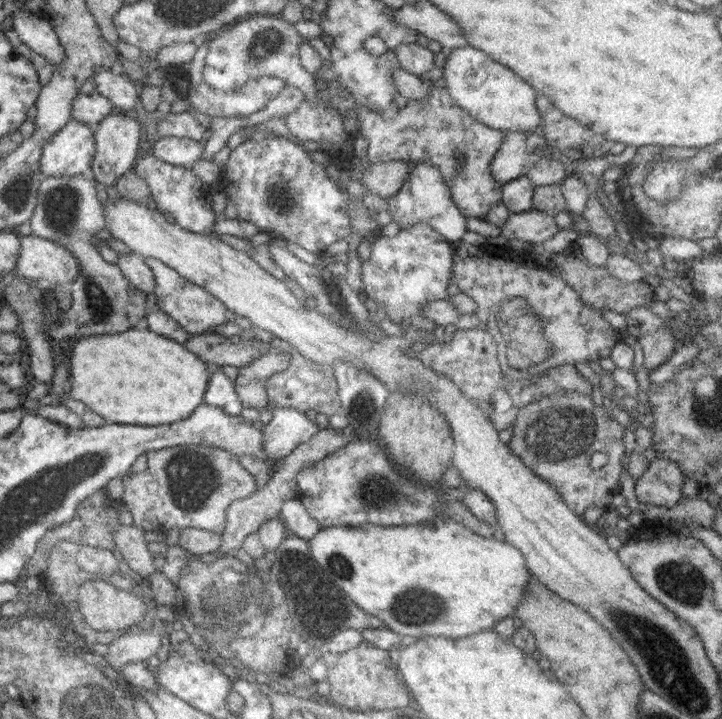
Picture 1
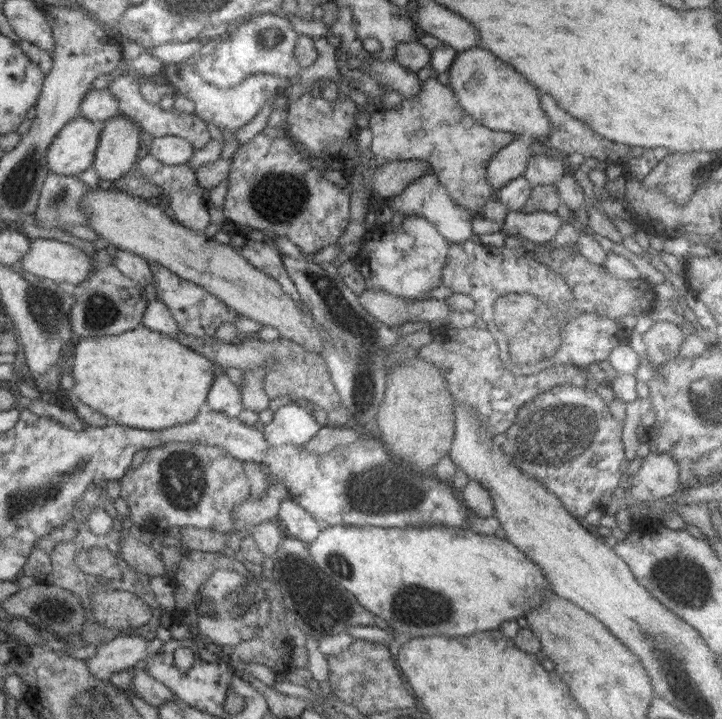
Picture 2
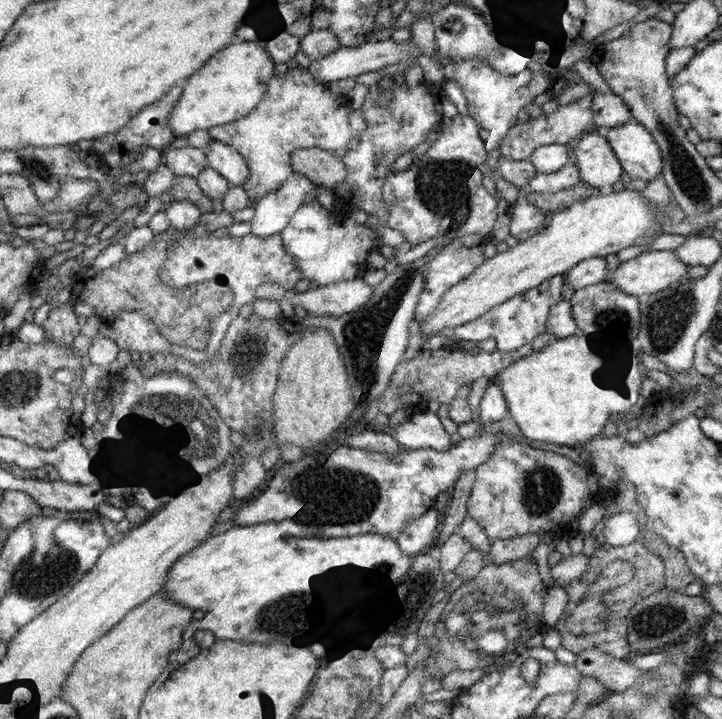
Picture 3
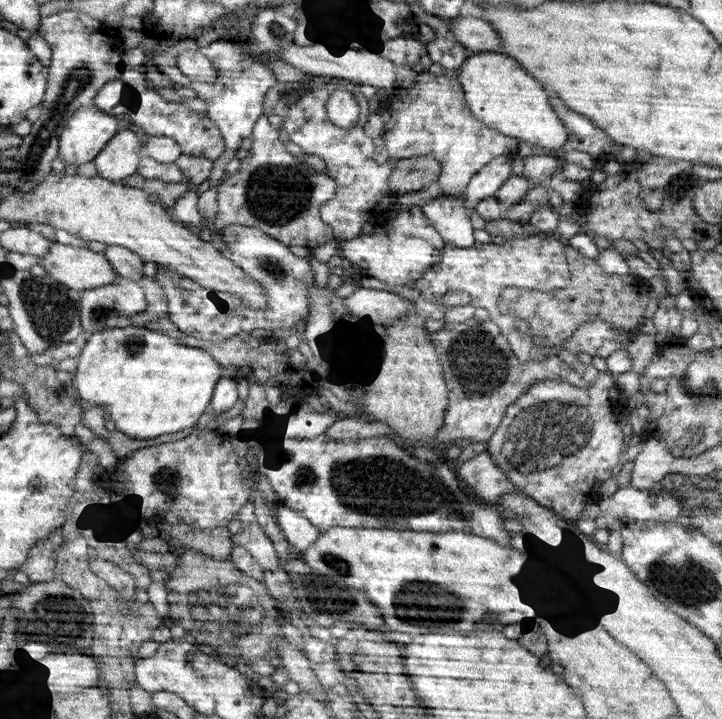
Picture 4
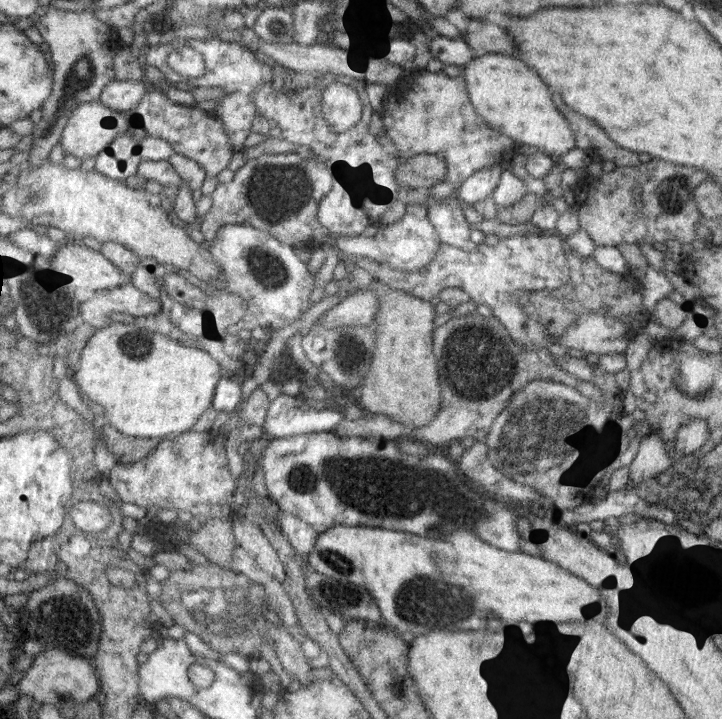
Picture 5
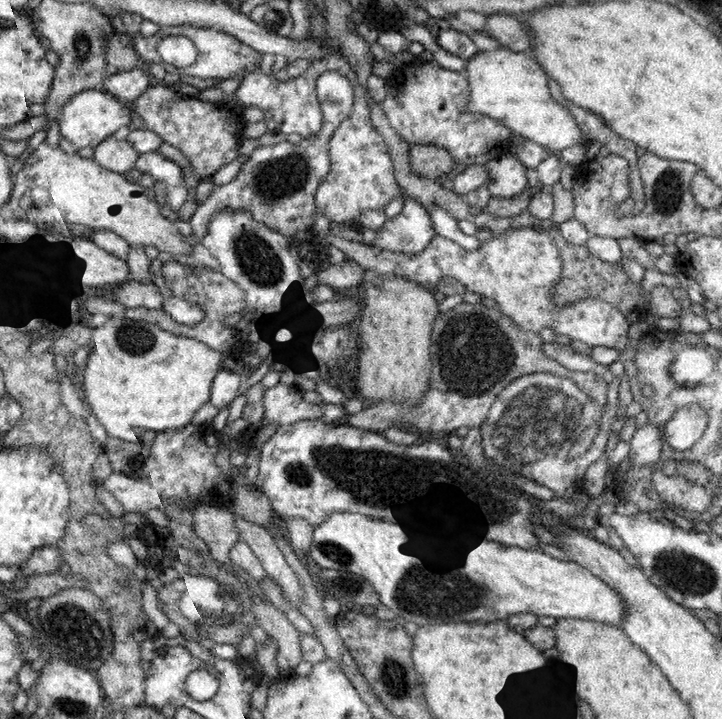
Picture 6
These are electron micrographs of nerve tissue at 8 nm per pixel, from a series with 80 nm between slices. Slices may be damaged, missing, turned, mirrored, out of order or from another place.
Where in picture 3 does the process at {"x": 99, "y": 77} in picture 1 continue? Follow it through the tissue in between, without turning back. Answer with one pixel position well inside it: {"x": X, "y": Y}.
{"x": 569, "y": 122}

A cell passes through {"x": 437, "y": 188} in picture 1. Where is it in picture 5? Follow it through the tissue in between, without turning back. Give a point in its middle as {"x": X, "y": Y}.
{"x": 448, "y": 218}

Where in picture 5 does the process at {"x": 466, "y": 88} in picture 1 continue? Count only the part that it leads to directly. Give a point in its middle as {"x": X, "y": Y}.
{"x": 506, "y": 94}

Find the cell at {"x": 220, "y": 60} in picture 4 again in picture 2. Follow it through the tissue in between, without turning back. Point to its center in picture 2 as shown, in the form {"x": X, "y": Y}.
{"x": 230, "y": 110}

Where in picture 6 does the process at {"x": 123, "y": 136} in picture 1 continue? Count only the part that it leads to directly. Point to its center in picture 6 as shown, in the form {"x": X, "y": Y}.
{"x": 118, "y": 154}

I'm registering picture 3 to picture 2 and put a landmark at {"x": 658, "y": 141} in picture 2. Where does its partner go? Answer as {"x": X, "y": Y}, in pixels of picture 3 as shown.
{"x": 68, "y": 132}

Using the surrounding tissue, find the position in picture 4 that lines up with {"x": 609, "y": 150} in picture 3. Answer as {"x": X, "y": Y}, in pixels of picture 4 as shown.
{"x": 107, "y": 141}

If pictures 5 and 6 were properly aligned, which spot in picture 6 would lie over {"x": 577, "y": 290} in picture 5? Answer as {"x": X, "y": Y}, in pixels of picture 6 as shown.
{"x": 575, "y": 282}

